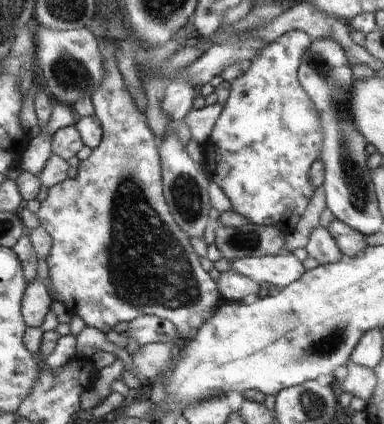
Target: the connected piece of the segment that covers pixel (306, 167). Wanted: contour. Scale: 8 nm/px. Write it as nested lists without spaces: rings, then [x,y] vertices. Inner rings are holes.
[[[294,30],[286,32],[282,34],[282,36],[279,36],[273,43],[266,44],[266,46],[258,52],[258,55],[250,60],[251,63],[246,72],[231,82],[230,94],[226,105],[223,106],[224,110],[222,110],[222,114],[218,117],[218,120],[216,120],[213,130],[211,131],[211,144],[207,149],[211,159],[206,155],[205,160],[207,161],[207,167],[205,164],[201,164],[202,167],[207,169],[210,179],[222,188],[223,193],[226,194],[230,200],[233,211],[236,214],[244,216],[248,222],[252,224],[277,227],[279,231],[287,235],[295,231],[294,228],[296,228],[300,216],[302,216],[304,210],[306,210],[306,204],[308,204],[308,200],[310,200],[312,186],[314,186],[313,176],[311,175],[313,164],[321,156],[322,146],[325,145],[326,130],[322,116],[317,110],[317,104],[314,103],[314,100],[310,98],[302,86],[300,86],[297,75],[300,63],[306,56],[306,48],[308,48],[312,42],[314,42],[314,39],[310,38],[305,31]]]

